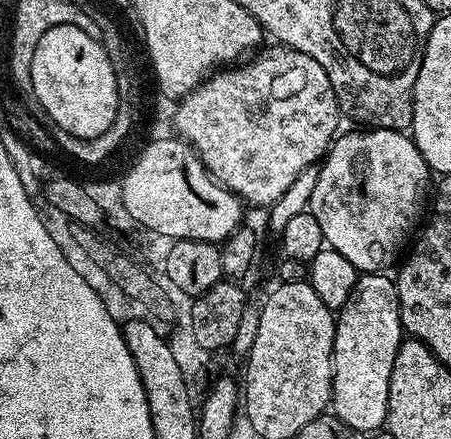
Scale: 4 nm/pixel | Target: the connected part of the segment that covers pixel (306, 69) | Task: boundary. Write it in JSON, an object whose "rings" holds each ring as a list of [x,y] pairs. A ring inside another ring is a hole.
{"rings":[[[283,46],[272,47],[276,48],[265,47],[239,66],[213,74],[202,81],[177,103],[174,121],[175,135],[195,150],[212,177],[223,188],[228,188],[235,196],[239,196],[245,205],[257,204],[261,210],[278,202],[278,198],[286,194],[294,178],[298,178],[306,166],[321,161],[332,147],[338,132],[336,127],[342,121],[334,86],[330,86],[326,70],[322,70],[314,58],[298,50]]]}

